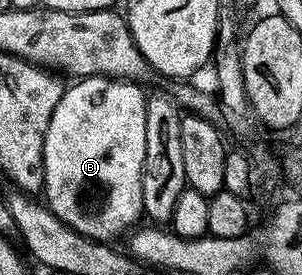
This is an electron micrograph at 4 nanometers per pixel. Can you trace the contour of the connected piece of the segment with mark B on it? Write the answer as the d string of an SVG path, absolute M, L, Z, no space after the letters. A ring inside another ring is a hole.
M97 76L73 81L65 89L58 108L54 108L50 128L44 134L43 201L52 209L54 216L58 216L58 220L96 242L111 243L116 240L112 238L119 234L127 235L144 214L142 164L146 160L148 98L140 90L143 89L137 83L118 78Z

